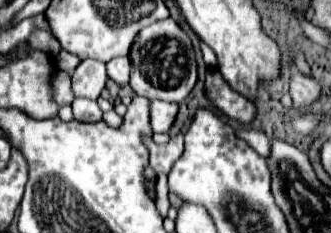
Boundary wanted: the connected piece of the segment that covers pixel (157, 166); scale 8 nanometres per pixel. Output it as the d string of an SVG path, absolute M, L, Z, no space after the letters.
M179 133L175 139L171 139L167 145L157 145L153 143L152 138L144 138L144 143L149 147L149 153L151 153L151 169L155 171L155 175L161 175L161 173L169 173L173 163L183 155L183 133Z

